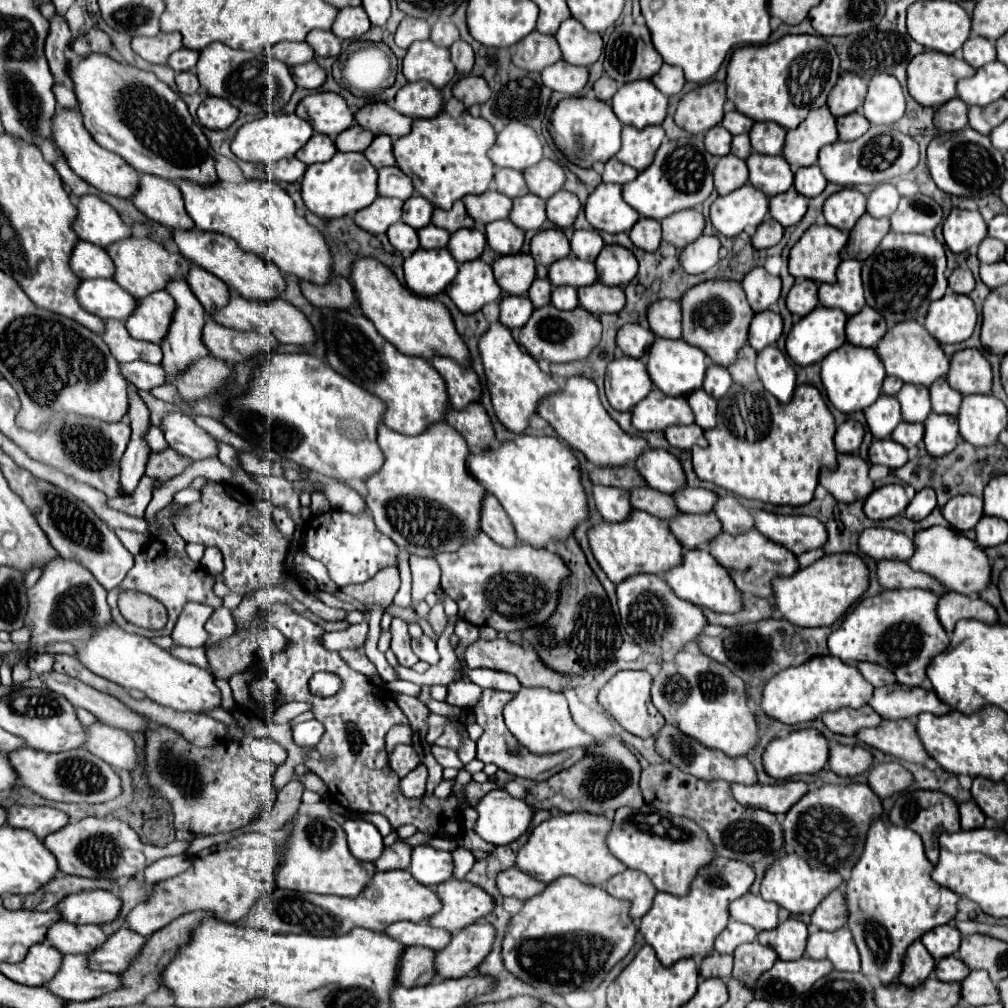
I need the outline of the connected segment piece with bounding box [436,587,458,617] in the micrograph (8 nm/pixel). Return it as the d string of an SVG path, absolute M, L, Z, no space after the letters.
M441 587L438 588L436 591L437 595L439 592L439 597L442 599L443 605L444 605L444 611L448 617L452 616L458 616L458 605L457 603L452 600L444 591L442 590Z

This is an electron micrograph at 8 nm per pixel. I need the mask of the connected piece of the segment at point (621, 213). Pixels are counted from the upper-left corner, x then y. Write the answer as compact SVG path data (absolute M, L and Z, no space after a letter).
M600 183L588 197L584 211L588 223L606 233L630 231L640 219L638 211L622 199L622 187L616 183Z

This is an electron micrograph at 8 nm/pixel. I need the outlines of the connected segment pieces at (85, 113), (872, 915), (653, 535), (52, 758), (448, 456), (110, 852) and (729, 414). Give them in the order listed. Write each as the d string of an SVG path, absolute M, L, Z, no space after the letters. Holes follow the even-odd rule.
M92 53L92 55L82 57L78 63L70 63L68 75L74 85L74 93L78 99L78 109L82 113L84 127L88 129L88 133L92 133L98 145L122 155L136 171L152 173L168 181L190 179L190 181L206 185L218 179L216 169L214 169L214 159L210 155L210 145L200 125L190 117L188 107L186 103L182 103L180 95L174 93L154 73L142 71L134 65L114 61L102 53Z
M882 819L870 823L864 851L852 867L852 877L844 883L848 929L860 951L866 977L878 977L882 983L896 981L908 945L924 931L954 919L958 895L932 881L930 871L932 863L924 855L920 835L906 827L886 825Z
M632 509L628 519L620 523L608 523L602 521L588 529L588 541L590 549L594 553L594 559L604 569L608 579L612 583L620 583L624 577L630 577L634 573L654 573L660 575L668 567L680 563L682 547L678 545L678 539L668 531L666 521L660 521L658 517Z
M20 747L8 753L8 761L18 773L18 783L44 799L62 803L104 803L118 797L122 791L120 777L114 773L114 769L86 749L46 753L30 747Z
M384 423L378 427L378 445L384 453L384 465L378 473L366 479L366 507L374 517L376 527L384 531L398 547L406 547L412 555L432 557L444 551L458 551L472 535L480 529L476 519L480 519L480 499L484 499L486 489L468 473L466 455L468 447L452 427L446 423L432 423L420 435L402 435L388 429Z
M84 817L48 835L44 839L44 845L56 855L58 869L64 871L66 875L78 875L86 879L110 879L122 883L122 879L128 881L130 877L134 877L138 871L144 871L154 861L182 853L186 849L184 845L188 843L174 841L168 843L166 847L146 845L138 839L136 831L128 823L116 817ZM96 849L98 849L98 865L96 865Z
M760 381L750 385L732 385L728 393L718 401L718 425L704 431L708 447L692 447L694 471L702 481L710 481L724 487L740 497L758 499L774 505L806 505L812 501L814 489L818 485L818 471L822 465L836 467L836 447L834 447L834 417L826 407L820 391L812 385L798 385L790 403L782 405L772 397Z

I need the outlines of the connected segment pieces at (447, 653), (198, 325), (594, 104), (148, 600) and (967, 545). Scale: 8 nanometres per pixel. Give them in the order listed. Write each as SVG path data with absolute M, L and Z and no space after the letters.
M450 621L450 625L446 627L444 635L438 639L438 653L440 653L440 661L436 665L430 665L430 669L426 673L414 673L412 669L406 667L396 667L396 673L400 679L408 679L416 685L450 685L456 675L460 675L460 661L456 657L456 653L452 651L448 639L454 633L454 621Z
M170 279L164 287L172 299L176 301L176 311L172 315L172 323L170 323L170 329L168 329L168 335L162 339L160 347L162 347L162 353L164 353L164 359L162 359L162 367L166 371L166 375L174 375L176 371L182 371L184 367L188 367L188 363L200 359L200 355L208 355L208 349L204 347L200 335L202 335L202 327L206 323L206 311L204 307L198 303L196 295L190 291L190 285L180 279Z
M570 97L562 99L550 117L550 135L564 157L580 167L592 167L596 161L606 163L620 149L622 123L616 119L612 107L598 99Z
M120 591L118 597L118 607L120 613L124 615L124 619L128 619L130 623L144 627L144 629L164 629L166 621L168 621L168 613L166 607L140 591Z
M930 527L930 529L916 531L912 543L914 543L914 555L906 563L914 571L922 571L934 577L948 591L970 595L986 589L990 581L990 561L986 553L978 549L976 543L964 537L962 533L952 531L950 527Z

